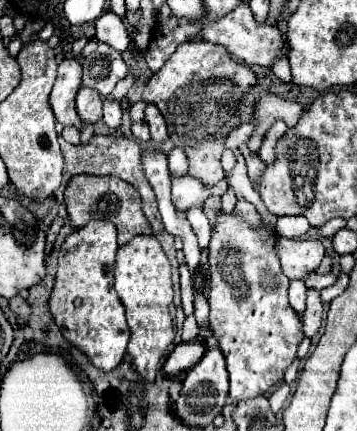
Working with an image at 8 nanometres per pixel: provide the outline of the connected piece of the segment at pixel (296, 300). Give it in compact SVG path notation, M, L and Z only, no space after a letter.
M297 279L291 281L291 285L289 285L289 303L299 315L305 311L305 291L307 291L307 287L305 287L303 281L297 281Z

